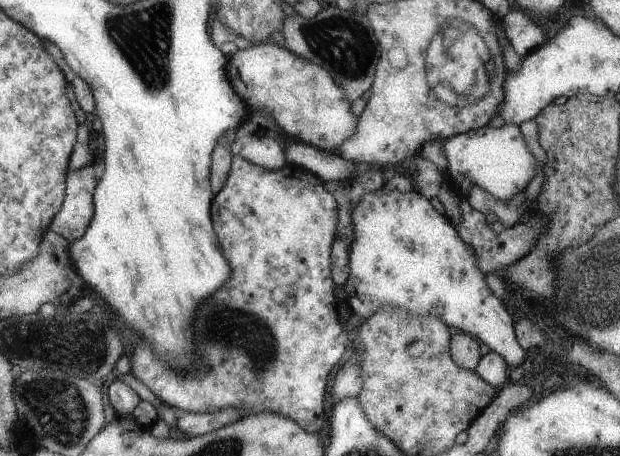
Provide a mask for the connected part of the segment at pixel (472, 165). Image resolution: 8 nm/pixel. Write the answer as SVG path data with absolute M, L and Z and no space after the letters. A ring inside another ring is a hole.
M503 124L499 128L481 126L458 133L442 142L442 152L446 156L444 177L460 199L467 198L464 194L472 186L480 186L498 200L510 200L526 188L534 174L534 160L516 124Z

